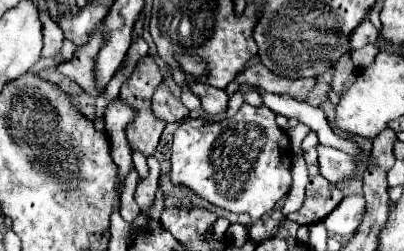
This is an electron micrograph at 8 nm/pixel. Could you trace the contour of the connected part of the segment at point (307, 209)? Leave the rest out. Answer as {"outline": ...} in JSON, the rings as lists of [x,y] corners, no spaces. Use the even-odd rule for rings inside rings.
{"outline":[[[310,148],[308,152],[304,152],[304,160],[306,160],[308,174],[310,174],[310,182],[306,186],[306,198],[304,198],[302,208],[290,214],[288,218],[298,224],[314,224],[314,222],[324,220],[340,204],[344,196],[332,182],[328,182],[320,174],[318,160],[316,160],[316,148]]]}

